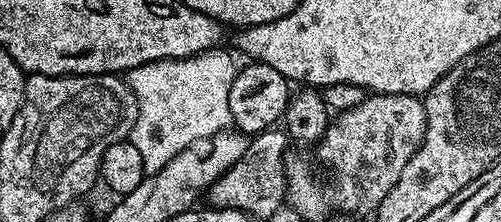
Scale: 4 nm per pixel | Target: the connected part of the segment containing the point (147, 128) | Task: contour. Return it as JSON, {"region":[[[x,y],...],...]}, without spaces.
{"region":[[[222,51],[201,52],[183,60],[157,60],[130,69],[128,83],[138,103],[138,117],[129,139],[140,150],[147,174],[167,166],[194,139],[208,138],[231,127],[228,96],[232,94],[236,63]]]}

